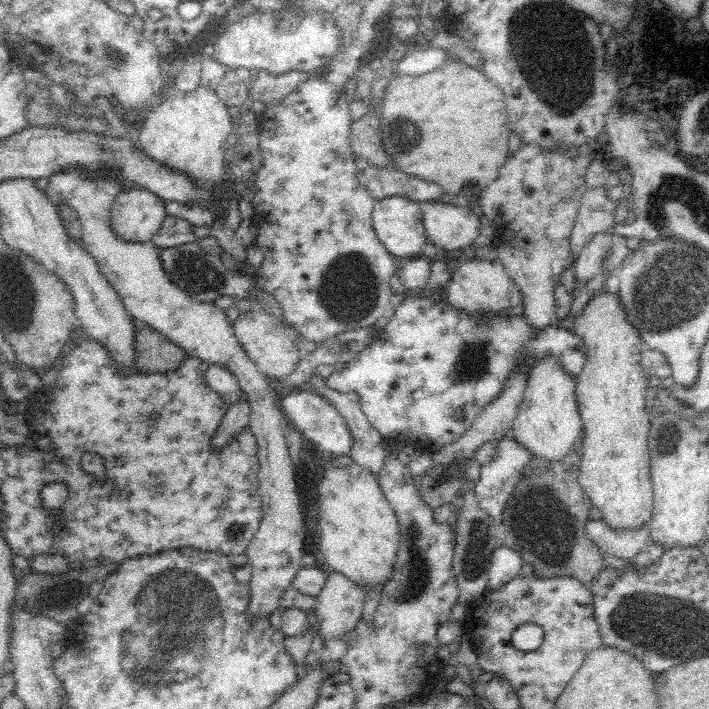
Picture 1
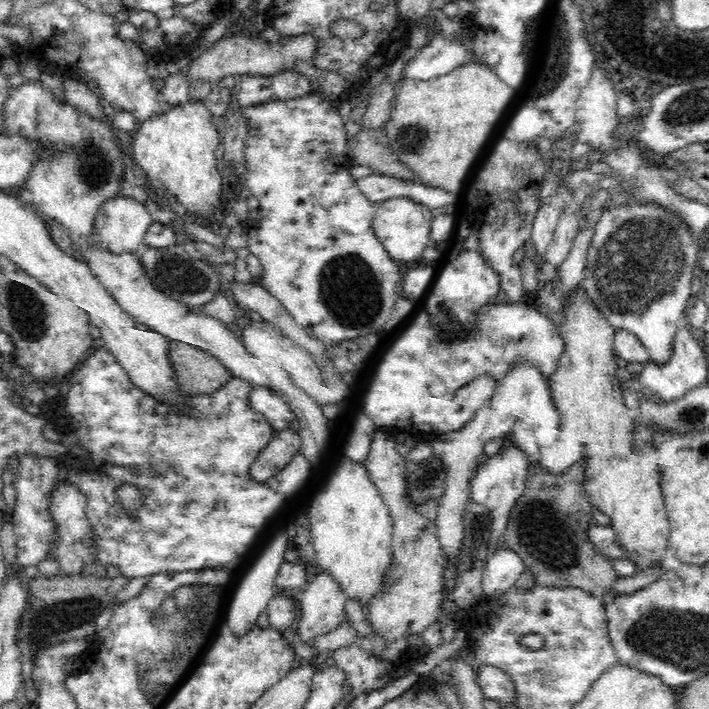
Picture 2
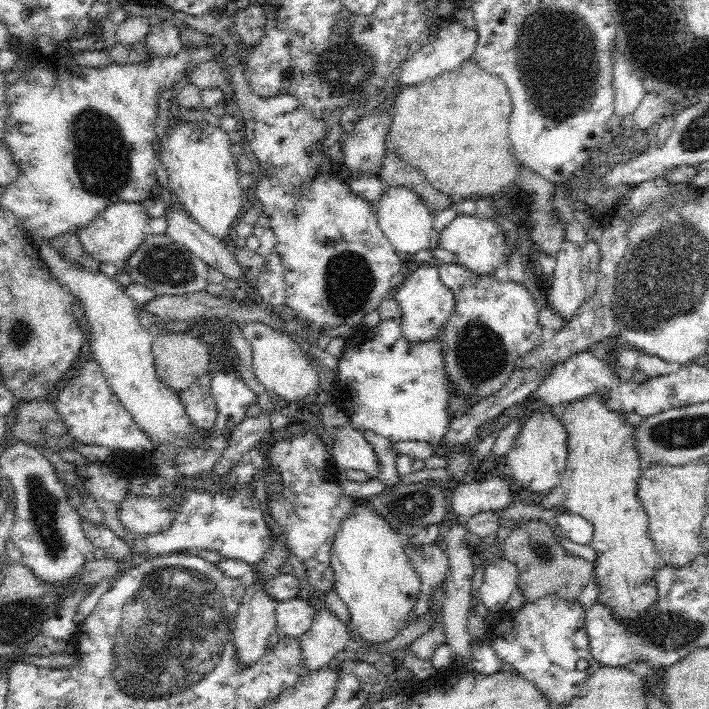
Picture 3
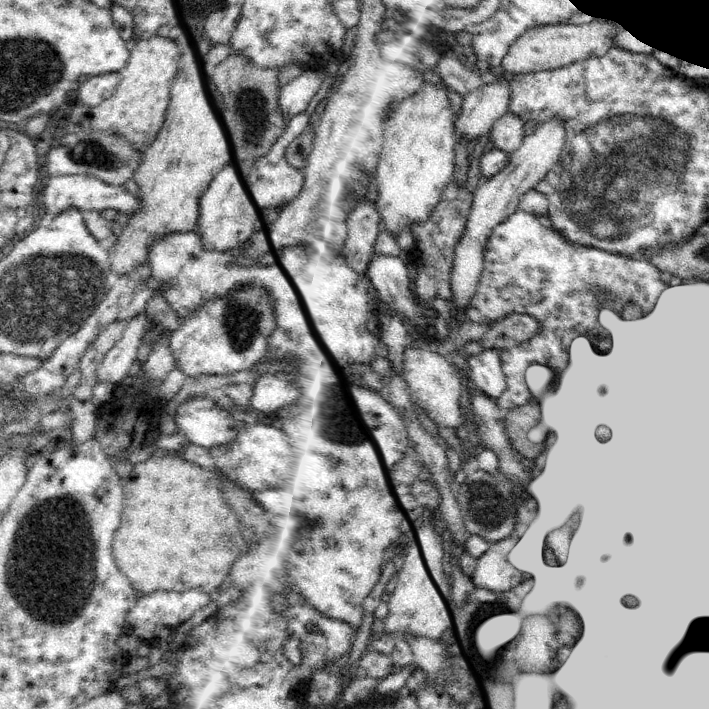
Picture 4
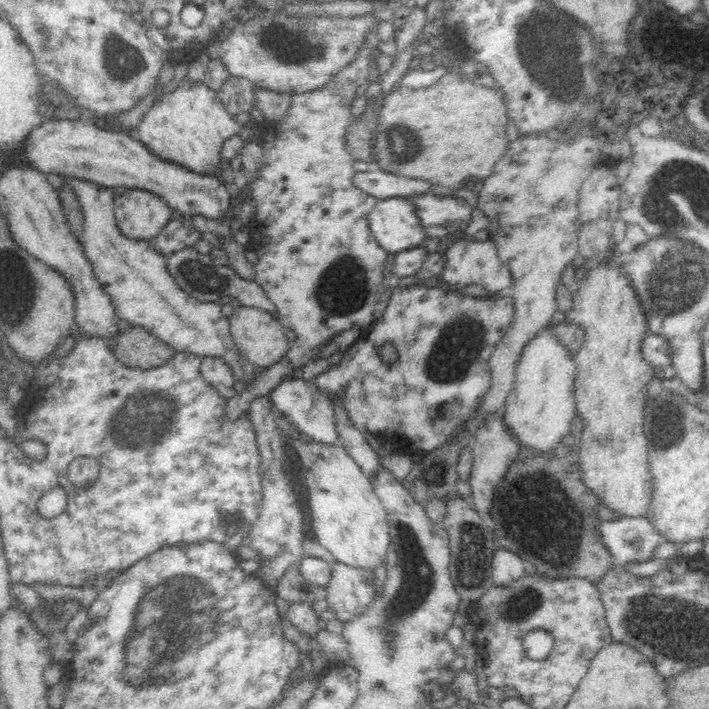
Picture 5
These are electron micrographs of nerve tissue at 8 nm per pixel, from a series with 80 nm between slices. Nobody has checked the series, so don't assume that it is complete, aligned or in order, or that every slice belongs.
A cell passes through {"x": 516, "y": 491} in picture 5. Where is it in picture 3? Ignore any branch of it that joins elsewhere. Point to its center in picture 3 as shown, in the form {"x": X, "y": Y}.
{"x": 546, "y": 569}

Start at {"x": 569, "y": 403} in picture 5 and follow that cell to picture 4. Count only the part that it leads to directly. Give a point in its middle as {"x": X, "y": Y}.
{"x": 233, "y": 200}

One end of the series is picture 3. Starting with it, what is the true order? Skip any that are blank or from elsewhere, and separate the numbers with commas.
3, 4, 2, 1, 5

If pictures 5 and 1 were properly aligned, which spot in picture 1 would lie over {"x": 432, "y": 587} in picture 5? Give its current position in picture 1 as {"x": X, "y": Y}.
{"x": 429, "y": 582}

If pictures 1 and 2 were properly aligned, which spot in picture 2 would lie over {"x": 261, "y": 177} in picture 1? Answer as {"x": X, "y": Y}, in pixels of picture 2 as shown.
{"x": 250, "y": 182}

